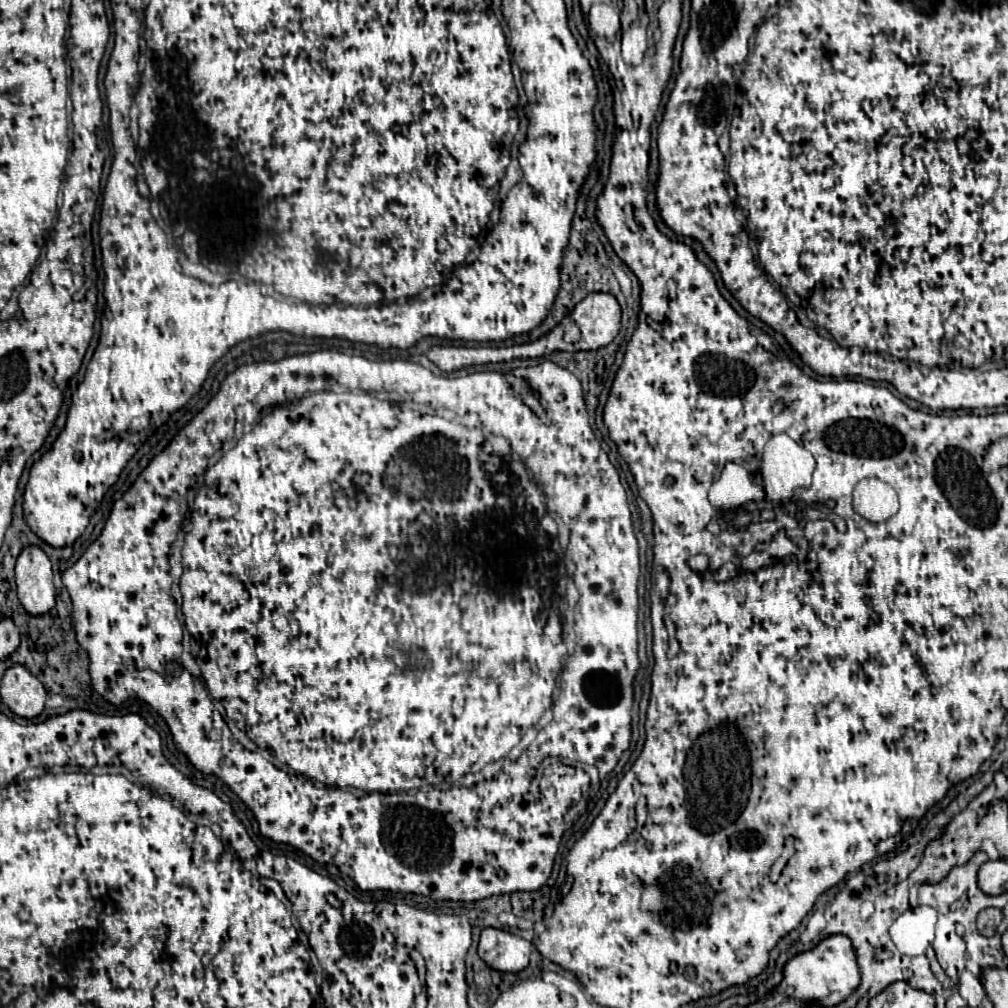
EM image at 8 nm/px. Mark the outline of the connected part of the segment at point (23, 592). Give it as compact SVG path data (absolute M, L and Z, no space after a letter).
M35 545L25 547L15 565L15 583L17 597L29 615L45 615L55 607L55 587L51 579L53 571L47 555Z

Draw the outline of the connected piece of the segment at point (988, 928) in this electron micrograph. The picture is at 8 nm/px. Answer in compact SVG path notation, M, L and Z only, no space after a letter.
M985 909L985 911L981 911L979 917L977 917L977 929L979 929L979 933L985 935L985 937L995 935L995 929L1001 923L1001 917L1003 915L1001 915L999 909Z

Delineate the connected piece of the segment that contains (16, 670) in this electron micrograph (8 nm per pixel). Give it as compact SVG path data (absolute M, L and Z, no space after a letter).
M13 665L1 681L1 701L19 717L35 719L45 707L47 691L23 665Z

